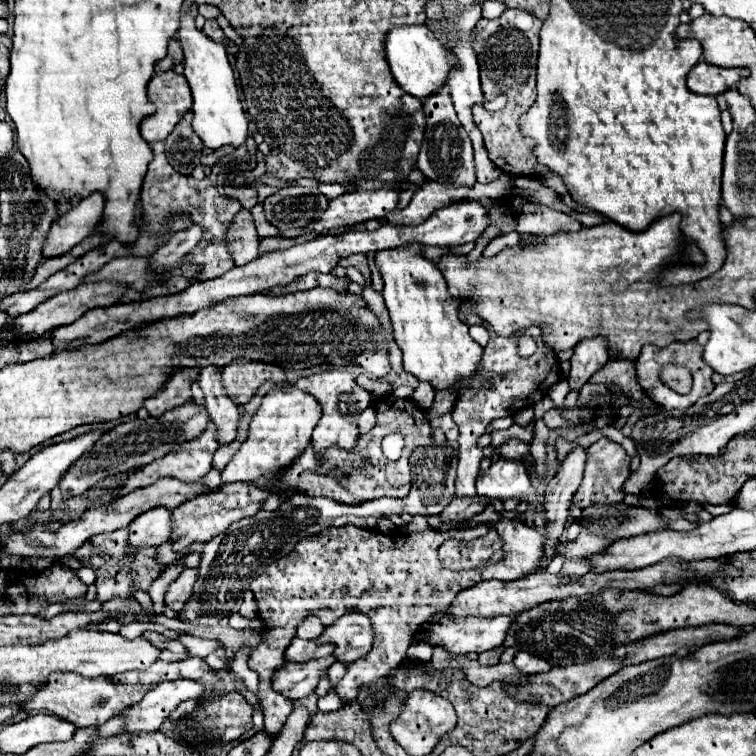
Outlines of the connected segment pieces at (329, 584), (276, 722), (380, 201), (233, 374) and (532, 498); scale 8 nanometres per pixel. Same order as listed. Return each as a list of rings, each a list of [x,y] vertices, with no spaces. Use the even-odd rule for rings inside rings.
[[[501,518],[499,522],[491,522],[491,528],[495,528],[497,532],[499,532],[499,536],[501,536],[501,540],[503,540],[503,560],[499,560],[499,562],[491,562],[491,564],[487,564],[487,566],[483,566],[483,570],[463,570],[463,572],[451,572],[451,570],[447,570],[441,562],[439,562],[439,558],[437,558],[437,550],[439,550],[439,546],[445,542],[445,532],[435,532],[435,530],[425,530],[425,532],[417,532],[417,534],[393,534],[393,536],[385,536],[385,534],[381,534],[381,532],[377,532],[377,530],[367,530],[367,528],[359,528],[359,526],[353,526],[353,524],[349,524],[349,526],[341,526],[341,528],[329,528],[329,530],[325,530],[325,534],[319,534],[319,540],[303,540],[301,542],[301,550],[293,550],[291,554],[287,554],[283,560],[277,560],[275,564],[271,564],[271,566],[267,566],[267,570],[261,574],[261,576],[257,576],[253,582],[251,582],[251,590],[253,590],[253,594],[255,596],[259,596],[259,618],[264,620],[270,628],[265,632],[273,632],[271,634],[271,638],[277,638],[277,640],[273,640],[275,644],[265,644],[263,646],[263,652],[259,652],[259,654],[255,654],[255,656],[251,656],[249,658],[249,666],[255,670],[255,672],[261,672],[259,668],[275,668],[277,664],[281,664],[281,660],[283,660],[283,656],[279,656],[281,652],[281,648],[285,646],[285,644],[289,644],[289,640],[296,636],[296,629],[299,626],[300,622],[309,616],[309,614],[313,614],[313,616],[317,616],[319,620],[321,620],[321,624],[323,626],[331,626],[335,620],[339,620],[343,614],[349,614],[349,612],[361,612],[361,614],[365,614],[365,616],[369,616],[371,618],[371,626],[373,626],[373,630],[375,630],[375,638],[373,638],[373,648],[367,652],[367,656],[365,658],[359,658],[359,660],[355,660],[355,662],[351,662],[349,666],[347,666],[347,674],[341,678],[341,680],[336,684],[335,691],[339,694],[339,698],[345,702],[345,704],[349,704],[349,702],[353,702],[355,698],[357,698],[357,692],[359,692],[359,688],[361,686],[365,686],[365,684],[375,684],[377,680],[381,680],[381,678],[385,678],[393,668],[397,668],[403,660],[405,660],[405,652],[407,652],[407,648],[409,648],[409,644],[411,644],[411,640],[413,640],[413,636],[415,636],[415,632],[431,618],[431,614],[435,614],[435,612],[439,612],[443,606],[427,606],[427,610],[415,610],[415,606],[419,606],[419,598],[427,598],[427,596],[445,596],[445,608],[447,608],[447,602],[451,602],[455,596],[457,596],[457,592],[459,590],[463,590],[463,588],[469,588],[471,584],[477,584],[477,582],[481,582],[481,580],[501,580],[501,582],[509,582],[509,580],[517,580],[517,578],[521,578],[521,576],[525,576],[525,574],[529,574],[529,572],[533,572],[535,570],[535,564],[539,564],[539,560],[543,560],[543,556],[541,556],[541,552],[543,552],[543,536],[541,534],[537,534],[537,530],[535,528],[531,528],[531,526],[527,526],[523,520],[509,520],[509,518]],[[321,536],[339,536],[339,570],[335,570],[335,562],[333,562],[333,566],[329,566],[329,560],[335,560],[335,558],[329,558],[329,556],[335,556],[335,550],[329,550],[331,546],[327,546],[329,542],[325,540],[325,538],[321,538]]]
[[[261,692],[259,698],[265,714],[265,732],[269,732],[271,736],[277,736],[287,716],[291,714],[293,704],[291,700],[287,700],[285,696],[277,696],[275,692]]]
[[[355,190],[345,192],[339,198],[329,200],[323,216],[311,224],[307,230],[325,236],[333,228],[353,228],[369,220],[381,220],[399,202],[399,190]]]
[[[237,360],[223,370],[223,390],[237,406],[245,406],[261,388],[263,382],[273,382],[279,388],[285,388],[285,372],[273,364],[243,362]]]
[[[499,458],[489,466],[487,472],[481,472],[477,476],[475,486],[477,486],[477,494],[487,498],[495,498],[495,500],[521,498],[527,506],[539,506],[527,468],[519,460]]]

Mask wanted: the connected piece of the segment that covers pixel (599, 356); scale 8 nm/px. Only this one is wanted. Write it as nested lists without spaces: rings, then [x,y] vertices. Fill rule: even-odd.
[[[601,336],[577,344],[575,354],[571,358],[571,374],[569,374],[571,390],[581,390],[581,386],[605,364],[607,364],[607,344]]]

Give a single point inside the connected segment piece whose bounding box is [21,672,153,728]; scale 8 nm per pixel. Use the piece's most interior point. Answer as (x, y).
(70, 696)

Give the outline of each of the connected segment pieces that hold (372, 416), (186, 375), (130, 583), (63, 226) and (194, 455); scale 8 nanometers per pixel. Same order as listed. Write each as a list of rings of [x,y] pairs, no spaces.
[[[367,408],[365,412],[361,412],[361,416],[359,416],[359,432],[367,434],[375,426],[375,420],[377,420],[377,414],[375,414],[373,408]]]
[[[183,368],[179,372],[171,374],[171,380],[167,380],[167,386],[151,400],[145,400],[145,408],[153,418],[163,416],[167,410],[175,406],[183,406],[193,400],[191,396],[191,382],[195,380],[195,372],[189,368]]]
[[[121,528],[119,532],[93,536],[93,540],[83,544],[83,548],[79,548],[79,552],[75,554],[85,566],[95,570],[97,598],[105,602],[113,596],[131,598],[131,590],[135,588],[147,590],[151,586],[151,582],[161,574],[161,564],[155,560],[153,550],[155,548],[139,548],[139,550],[135,548],[135,552],[131,552],[131,548],[127,548],[127,528]]]
[[[91,194],[77,202],[67,214],[53,220],[49,234],[45,236],[41,254],[43,258],[55,258],[67,254],[83,238],[87,238],[99,224],[103,212],[103,198]]]
[[[209,424],[209,426],[203,430],[201,436],[197,436],[195,440],[183,442],[179,450],[169,452],[167,456],[163,456],[163,458],[151,462],[149,466],[135,470],[135,472],[127,478],[127,482],[119,488],[117,496],[125,496],[125,494],[129,494],[129,492],[135,490],[135,488],[145,488],[145,486],[153,484],[153,482],[157,482],[159,478],[165,478],[165,476],[177,478],[177,480],[181,480],[181,482],[197,482],[199,478],[203,478],[203,476],[211,470],[211,460],[213,460],[213,454],[215,454],[217,448],[219,448],[219,444],[217,444],[217,440],[215,440],[215,424]]]

